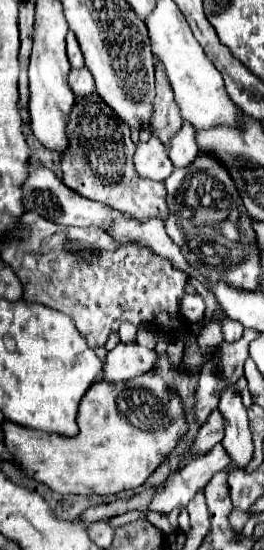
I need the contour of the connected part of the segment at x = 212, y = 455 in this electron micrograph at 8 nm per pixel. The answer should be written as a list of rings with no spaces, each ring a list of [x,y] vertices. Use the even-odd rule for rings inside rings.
[[[215,445],[209,453],[191,459],[181,471],[177,471],[175,475],[171,475],[161,489],[155,489],[155,495],[147,507],[147,511],[155,511],[161,515],[171,513],[177,507],[185,507],[191,497],[201,491],[209,479],[219,473],[225,465],[229,465],[231,459],[227,455],[227,451],[219,445]]]

